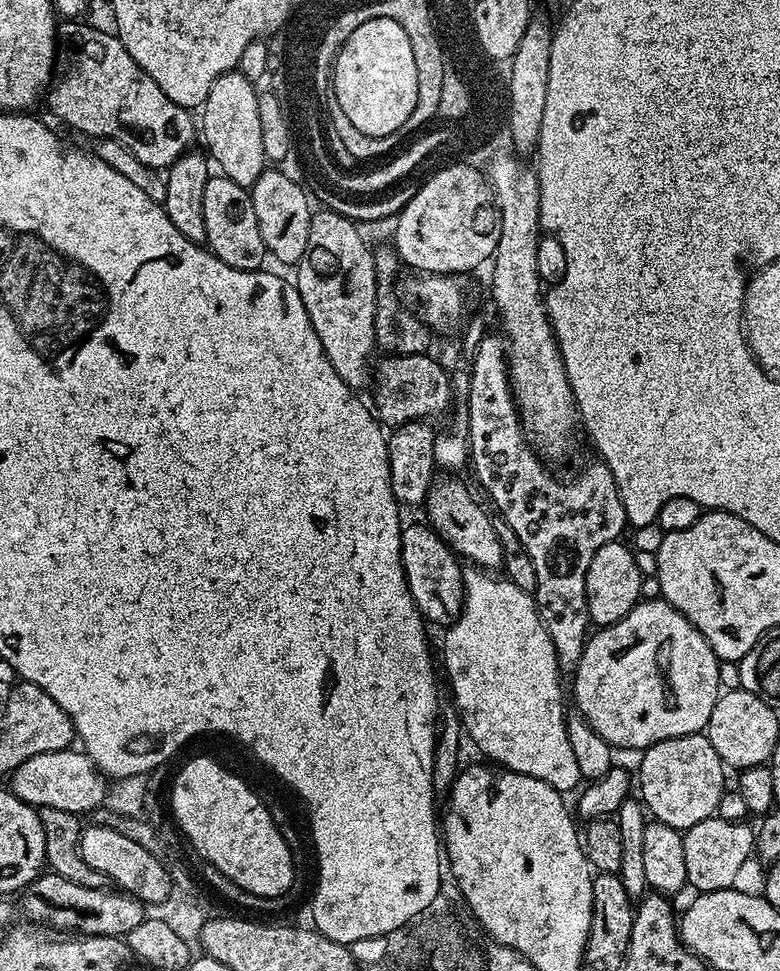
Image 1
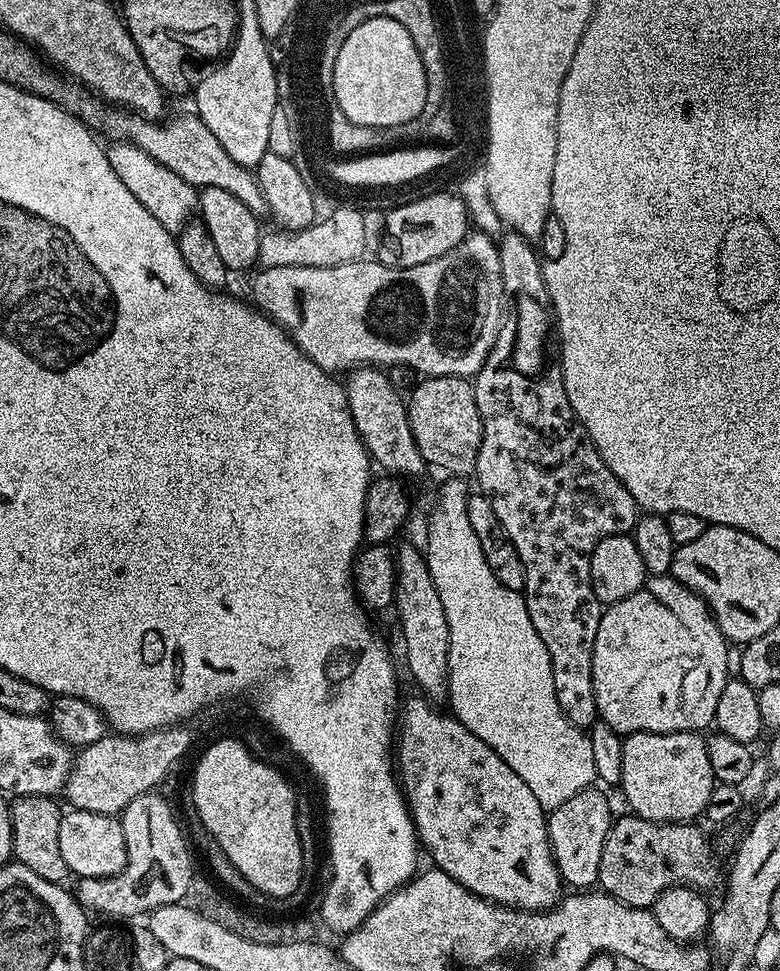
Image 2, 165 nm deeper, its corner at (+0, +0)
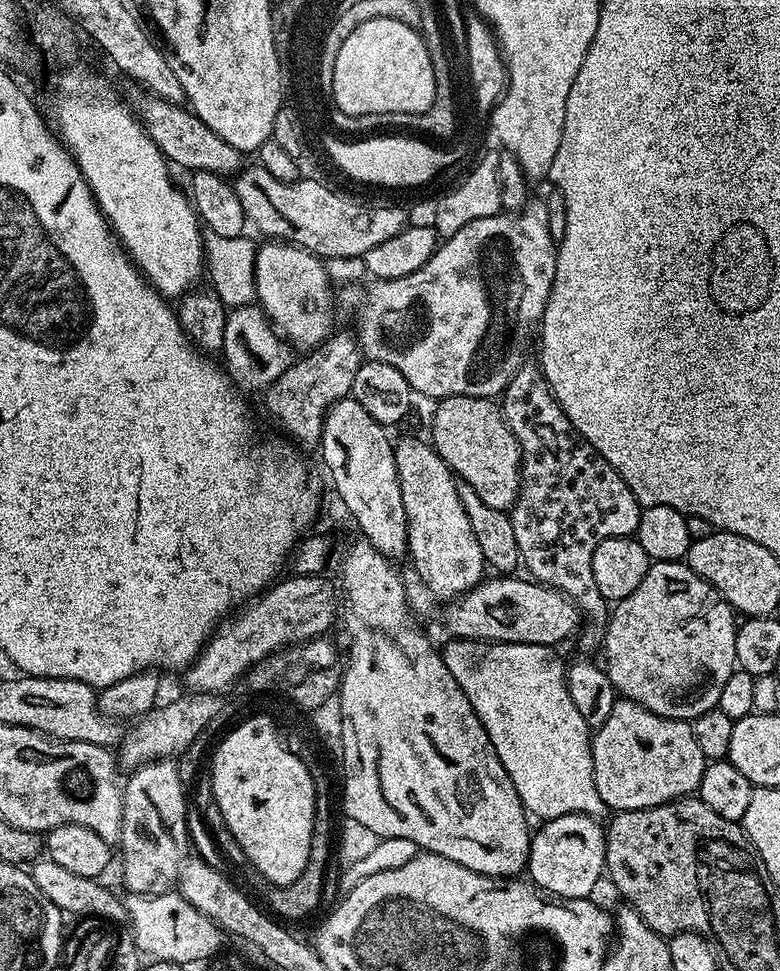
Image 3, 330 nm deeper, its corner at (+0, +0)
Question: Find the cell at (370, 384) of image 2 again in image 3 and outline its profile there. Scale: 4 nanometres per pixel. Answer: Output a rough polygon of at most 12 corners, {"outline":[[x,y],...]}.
{"outline":[[427,439],[394,447],[408,556],[444,602],[486,576],[452,475]]}

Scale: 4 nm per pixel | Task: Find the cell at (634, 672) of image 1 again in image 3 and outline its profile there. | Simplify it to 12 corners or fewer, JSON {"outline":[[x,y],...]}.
{"outline":[[687,563],[615,601],[602,667],[691,722],[737,671],[733,608]]}

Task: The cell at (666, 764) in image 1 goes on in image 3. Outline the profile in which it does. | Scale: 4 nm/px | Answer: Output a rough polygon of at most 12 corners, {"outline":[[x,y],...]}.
{"outline":[[623,698],[592,732],[613,813],[693,795],[706,763],[689,721]]}

